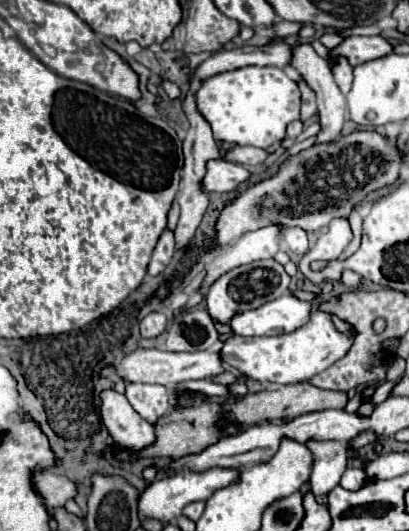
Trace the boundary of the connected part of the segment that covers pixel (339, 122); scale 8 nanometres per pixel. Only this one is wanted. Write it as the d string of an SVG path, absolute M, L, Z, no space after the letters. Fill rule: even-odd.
M311 44L295 46L291 66L305 78L305 82L317 94L321 130L317 134L315 144L339 140L341 128L343 128L343 116L345 116L345 96L335 84L331 68L321 56L317 56Z

